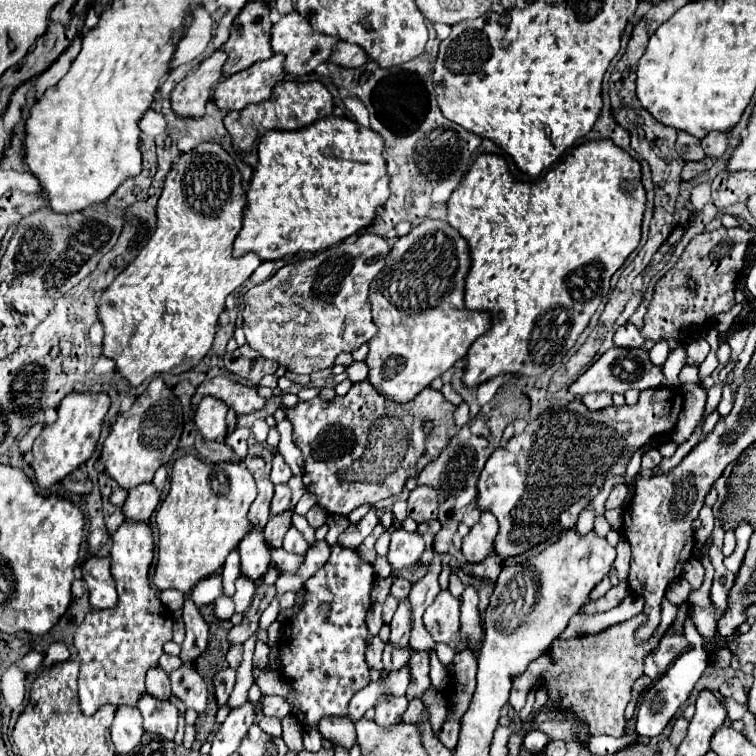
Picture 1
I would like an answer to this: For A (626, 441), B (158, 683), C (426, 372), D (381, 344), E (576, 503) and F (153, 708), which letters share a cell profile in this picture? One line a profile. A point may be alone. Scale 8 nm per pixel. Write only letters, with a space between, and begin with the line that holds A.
A E
B
C D
F

